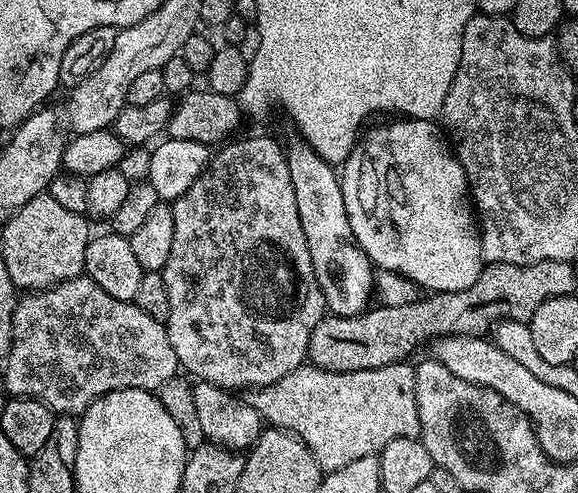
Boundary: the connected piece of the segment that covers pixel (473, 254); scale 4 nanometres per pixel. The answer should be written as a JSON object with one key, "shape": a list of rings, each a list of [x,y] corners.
{"shape":[[[397,118],[394,124],[385,124],[382,128],[377,128],[374,132],[367,133],[366,136],[365,134],[366,132],[357,140],[353,152],[346,158],[339,172],[343,202],[347,206],[351,230],[355,234],[357,245],[369,255],[370,260],[378,269],[385,269],[406,276],[406,278],[413,280],[421,290],[428,290],[430,293],[467,290],[467,286],[471,286],[471,282],[475,282],[475,278],[479,278],[483,267],[479,220],[475,215],[475,205],[469,194],[469,180],[465,177],[463,166],[457,161],[456,155],[448,139],[443,135],[442,129],[433,120]]]}

